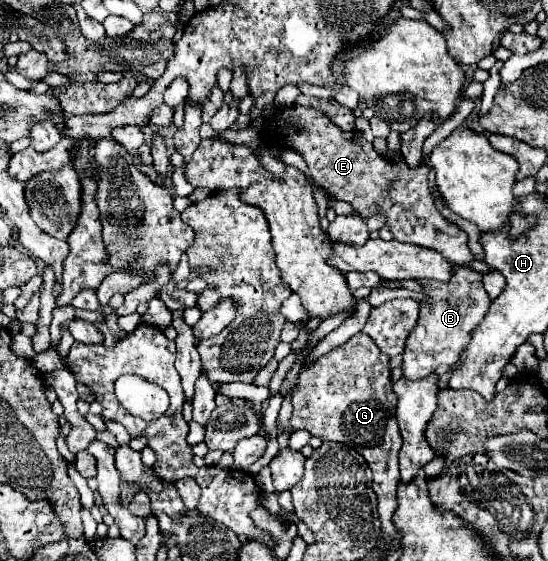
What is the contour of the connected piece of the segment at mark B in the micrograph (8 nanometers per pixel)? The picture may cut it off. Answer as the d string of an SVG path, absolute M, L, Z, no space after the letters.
M452 266L452 278L448 282L418 280L424 298L420 300L420 318L408 336L401 366L402 377L410 380L432 374L438 366L454 366L460 358L462 346L470 340L470 330L484 318L490 298L482 286L482 274L468 266Z

